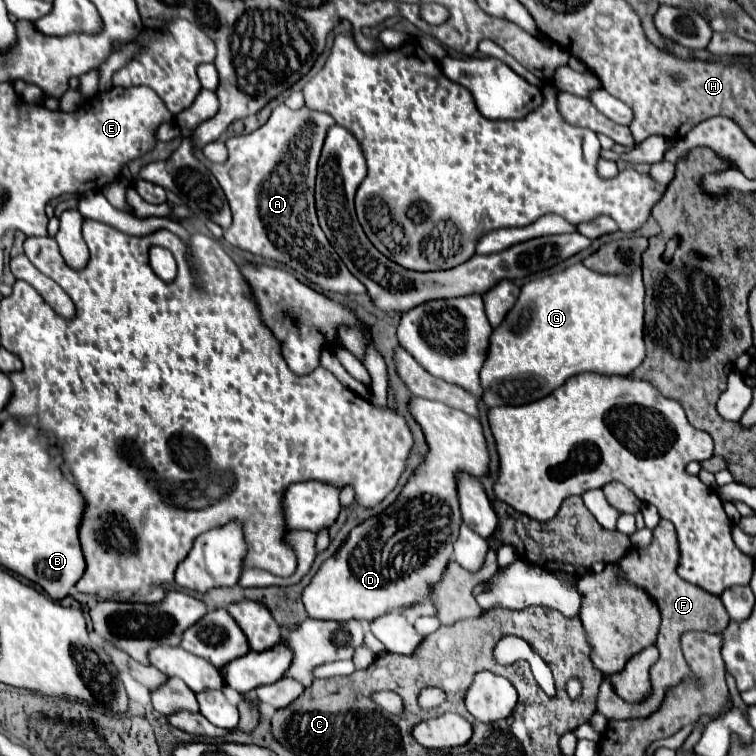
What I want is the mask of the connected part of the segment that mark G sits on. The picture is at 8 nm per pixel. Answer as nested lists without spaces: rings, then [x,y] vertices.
[[[576,263],[556,275],[548,275],[536,281],[528,281],[526,285],[522,285],[522,293],[516,301],[516,305],[508,311],[508,315],[504,317],[504,321],[492,331],[490,335],[490,349],[488,349],[488,357],[486,363],[480,371],[480,383],[482,383],[482,401],[488,409],[498,407],[498,405],[524,405],[524,403],[532,403],[538,401],[546,395],[550,395],[556,387],[560,387],[568,377],[578,375],[578,373],[600,373],[600,375],[628,375],[632,369],[636,369],[642,363],[642,357],[646,355],[644,349],[644,341],[642,341],[642,317],[644,317],[644,283],[642,283],[642,273],[632,273],[630,277],[614,277],[614,275],[602,275],[596,273],[588,267],[584,267],[582,263]]]

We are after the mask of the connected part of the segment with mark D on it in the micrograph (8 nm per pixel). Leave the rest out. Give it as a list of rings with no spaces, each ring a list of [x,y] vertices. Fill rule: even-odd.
[[[416,395],[408,401],[408,411],[424,431],[428,453],[424,455],[424,461],[418,465],[418,469],[406,481],[396,501],[380,515],[374,515],[356,525],[350,531],[348,541],[342,543],[342,549],[320,565],[318,573],[312,577],[310,585],[302,593],[302,603],[312,619],[372,621],[378,615],[384,615],[392,609],[414,605],[428,597],[430,583],[442,577],[446,563],[452,559],[452,545],[458,537],[458,527],[462,523],[454,473],[462,469],[470,471],[470,475],[474,477],[482,477],[488,471],[488,449],[482,435],[482,425],[476,417],[470,417],[458,409],[450,409],[440,401],[430,401]]]

